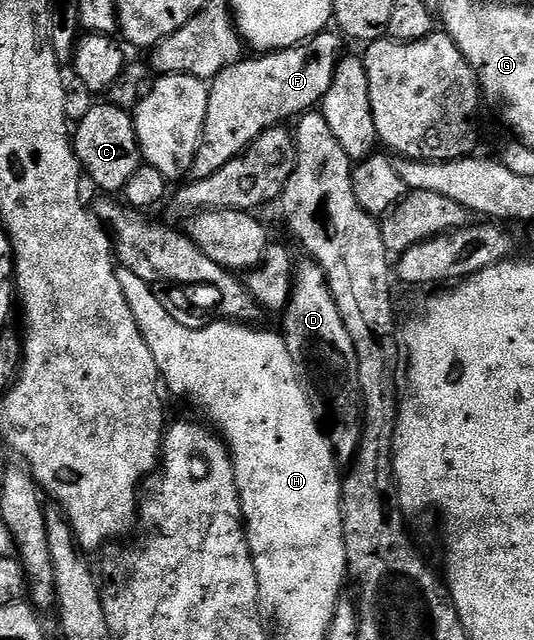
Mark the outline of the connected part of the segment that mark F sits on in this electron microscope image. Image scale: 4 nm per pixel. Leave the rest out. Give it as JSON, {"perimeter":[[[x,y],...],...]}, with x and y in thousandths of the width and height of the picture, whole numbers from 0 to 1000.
{"perimeter":[[[610,45],[552,73],[532,73],[528,80],[489,83],[474,89],[481,92],[453,91],[449,98],[418,108],[418,114],[403,119],[395,127],[388,158],[384,217],[361,253],[360,278],[378,280],[395,277],[395,270],[410,270],[410,264],[418,264],[425,252],[433,252],[444,242],[453,242],[500,202],[524,198],[541,189],[534,186],[554,188],[573,173],[592,169],[612,145],[612,139],[620,139],[627,108],[640,95],[639,67],[642,69],[640,56],[629,47]]]}

